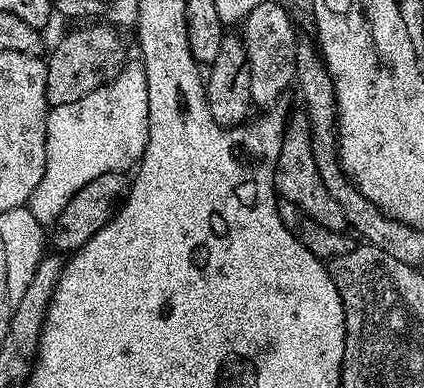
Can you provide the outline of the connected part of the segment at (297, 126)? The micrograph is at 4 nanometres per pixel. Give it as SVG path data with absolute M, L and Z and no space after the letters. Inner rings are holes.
M305 118L291 119L286 126L286 133L280 146L280 158L276 158L276 170L274 171L274 190L281 199L295 204L300 211L312 222L318 222L320 226L326 226L328 230L343 231L347 227L346 215L328 194L328 186L320 178L320 170L316 166L316 158L312 154L312 142L310 141L310 121Z

